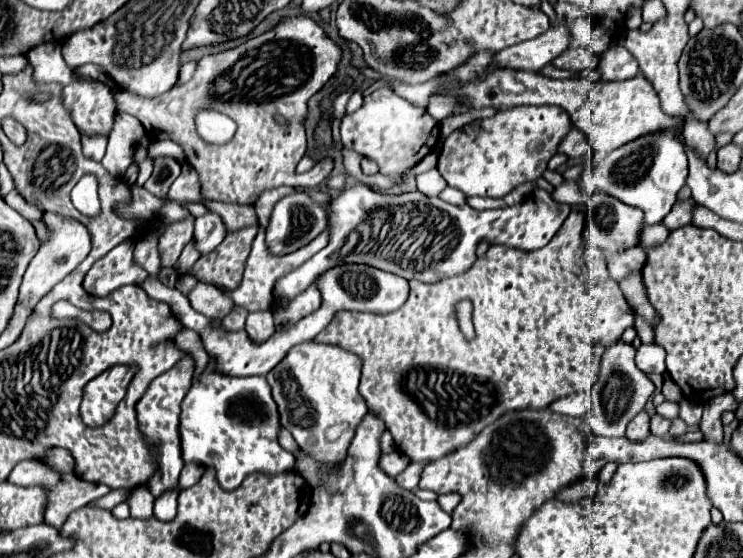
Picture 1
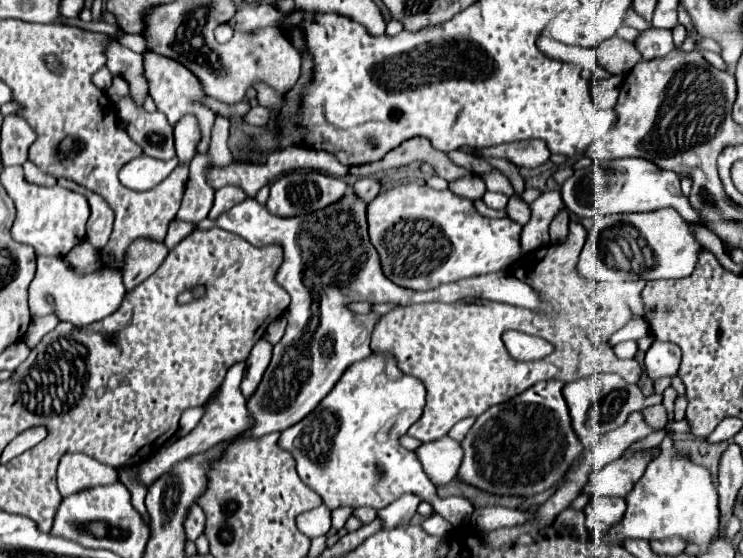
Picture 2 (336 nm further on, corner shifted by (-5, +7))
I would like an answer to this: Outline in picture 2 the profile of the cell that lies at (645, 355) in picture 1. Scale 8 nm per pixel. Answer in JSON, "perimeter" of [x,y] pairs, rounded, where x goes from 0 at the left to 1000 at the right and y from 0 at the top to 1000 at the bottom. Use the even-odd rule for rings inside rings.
{"perimeter":[[[882,609],[868,638],[871,670],[884,681],[890,674],[908,674],[917,652],[917,624],[906,613]]]}

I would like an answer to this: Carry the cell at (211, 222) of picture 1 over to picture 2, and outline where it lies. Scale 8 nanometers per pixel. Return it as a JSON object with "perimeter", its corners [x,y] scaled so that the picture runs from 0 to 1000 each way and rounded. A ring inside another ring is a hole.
{"perimeter":[[[303,333],[303,337],[292,341],[292,348],[289,348],[289,366],[287,366],[284,380],[281,380],[281,391],[297,387],[300,380],[306,380],[308,373],[314,373],[316,366],[322,366],[322,362],[330,358],[330,355],[332,355],[332,348],[330,348],[324,337],[319,337],[319,333]]]}

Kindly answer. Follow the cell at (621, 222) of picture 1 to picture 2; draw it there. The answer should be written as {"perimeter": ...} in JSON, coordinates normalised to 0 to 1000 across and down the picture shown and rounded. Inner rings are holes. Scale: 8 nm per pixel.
{"perimeter":[[[890,373],[863,384],[825,384],[798,387],[790,401],[790,430],[779,459],[779,491],[795,502],[884,502],[884,498],[925,498],[938,473],[946,441],[938,434],[930,405],[906,373]]]}

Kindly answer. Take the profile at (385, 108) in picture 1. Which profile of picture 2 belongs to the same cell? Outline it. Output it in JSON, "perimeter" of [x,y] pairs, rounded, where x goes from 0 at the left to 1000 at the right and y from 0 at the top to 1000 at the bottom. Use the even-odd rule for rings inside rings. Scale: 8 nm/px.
{"perimeter":[[[341,190],[330,208],[327,208],[330,222],[338,222],[338,226],[357,226],[359,215],[362,215],[362,197],[351,194],[351,190]]]}

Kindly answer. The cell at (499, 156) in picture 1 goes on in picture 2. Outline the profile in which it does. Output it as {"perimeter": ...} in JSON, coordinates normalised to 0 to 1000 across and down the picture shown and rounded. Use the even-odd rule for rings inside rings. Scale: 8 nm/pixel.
{"perimeter":[[[664,305],[658,312],[650,315],[653,330],[655,330],[655,341],[658,344],[674,344],[680,351],[690,351],[690,337],[688,337],[688,326],[682,323],[682,315],[677,315],[672,305]]]}

